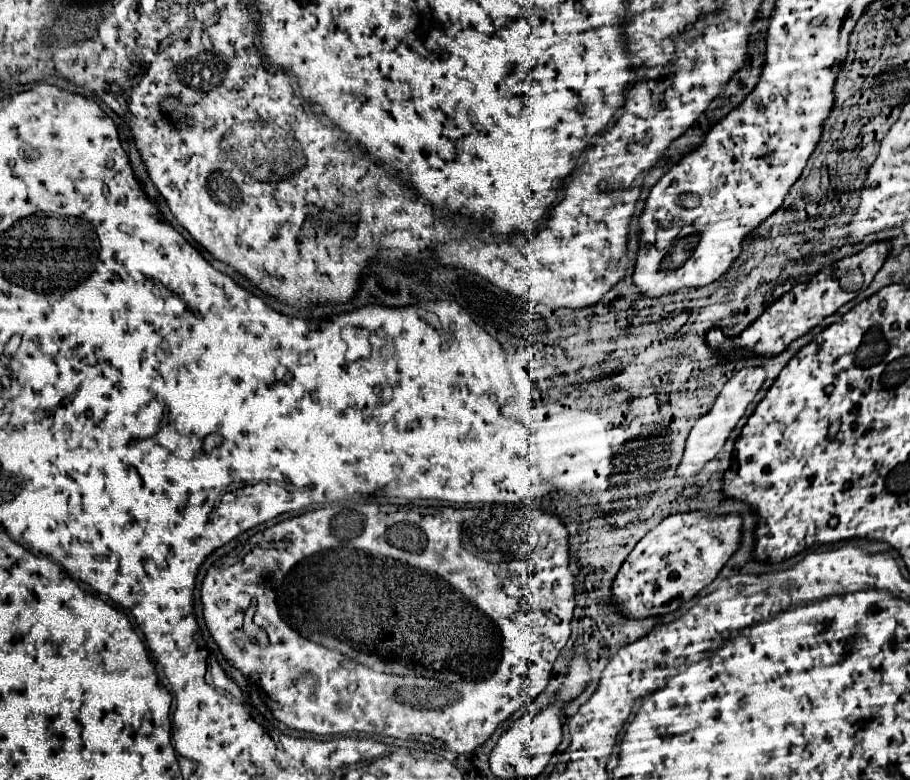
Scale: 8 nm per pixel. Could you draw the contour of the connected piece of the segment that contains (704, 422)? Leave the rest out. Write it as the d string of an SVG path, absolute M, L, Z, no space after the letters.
M747 365L743 369L739 369L729 381L727 385L723 387L723 391L719 393L715 405L711 407L709 413L705 413L691 429L689 437L687 437L687 443L685 443L685 451L683 451L683 459L681 463L677 465L677 477L683 477L683 479L689 479L689 477L695 477L707 461L711 461L723 447L723 443L727 441L729 433L733 431L733 427L739 423L739 419L743 417L747 405L753 401L755 393L759 391L759 387L763 385L765 381L765 371L759 367L759 365Z

